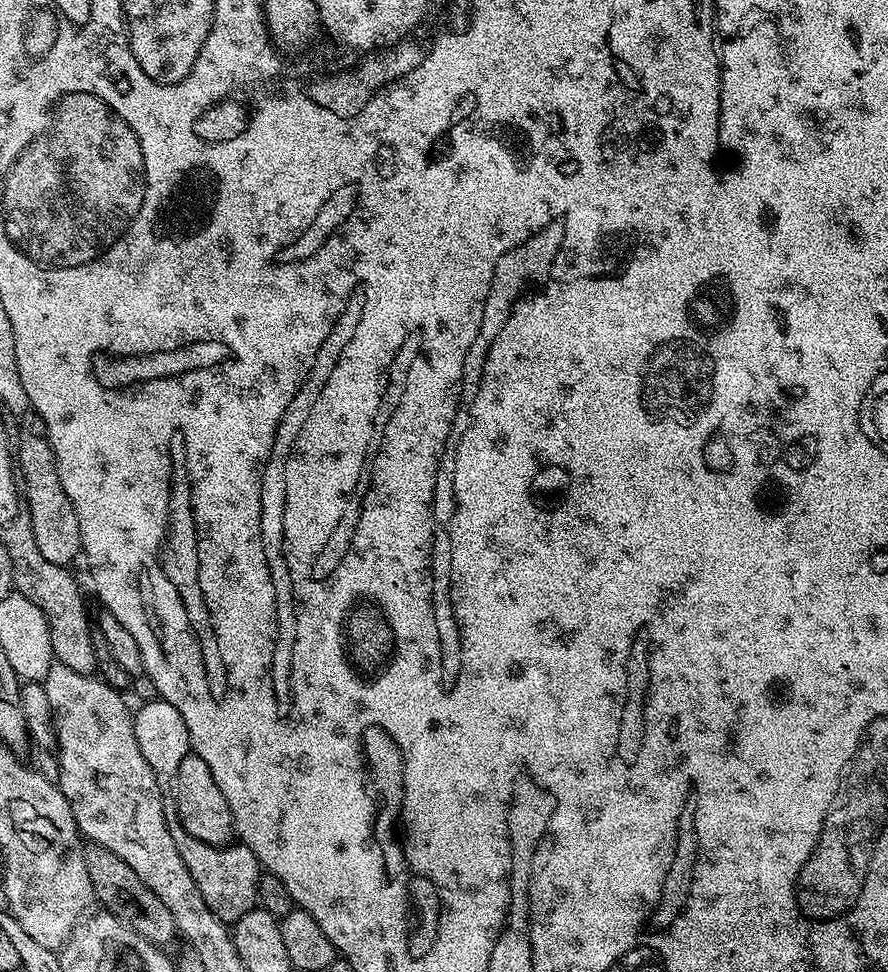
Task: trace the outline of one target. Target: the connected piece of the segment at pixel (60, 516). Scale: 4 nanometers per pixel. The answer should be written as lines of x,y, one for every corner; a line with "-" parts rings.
29,410
19,417
18,424
20,433
14,436
14,464
19,479
24,479
22,496
26,501
26,518
34,530
34,542
38,542
38,550
46,557
46,562
71,565
71,560
82,552
78,514
74,514
74,506
70,498
66,498
66,490
62,490
54,450
44,434
44,423
37,412

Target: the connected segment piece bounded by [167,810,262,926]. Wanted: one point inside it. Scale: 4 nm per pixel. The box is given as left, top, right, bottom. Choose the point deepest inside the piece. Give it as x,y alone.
228,876

